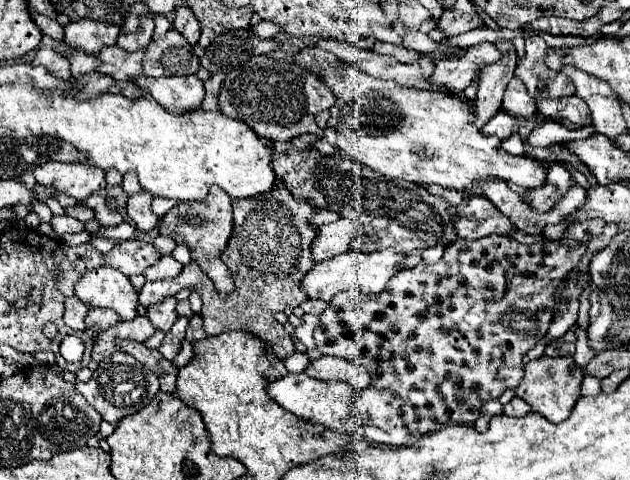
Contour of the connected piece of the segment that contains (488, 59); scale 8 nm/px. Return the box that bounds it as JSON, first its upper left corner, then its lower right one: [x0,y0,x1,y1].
[433,43,501,93]

